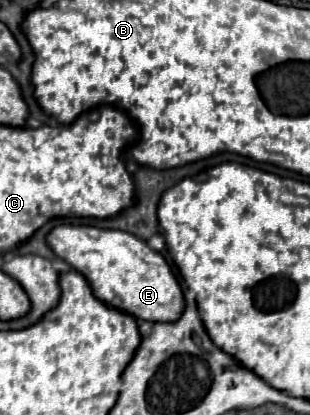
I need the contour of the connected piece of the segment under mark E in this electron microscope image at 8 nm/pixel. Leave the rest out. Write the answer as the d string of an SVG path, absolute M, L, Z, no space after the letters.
M62 225L48 235L48 245L60 259L88 279L94 295L108 307L152 323L172 323L182 315L182 307L186 307L184 293L168 261L132 233L86 225Z

